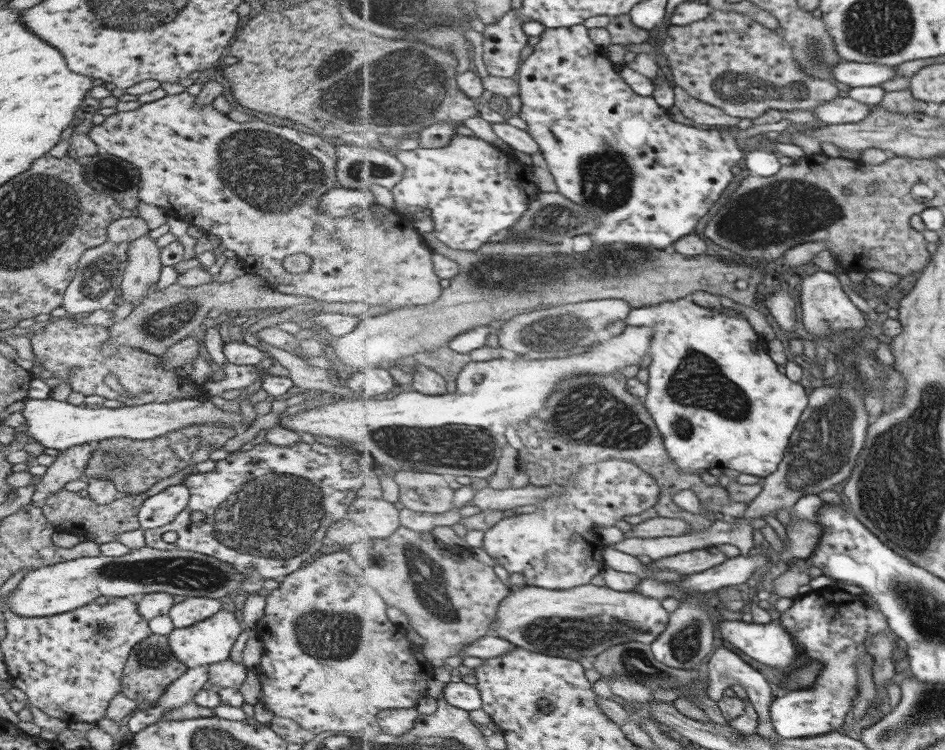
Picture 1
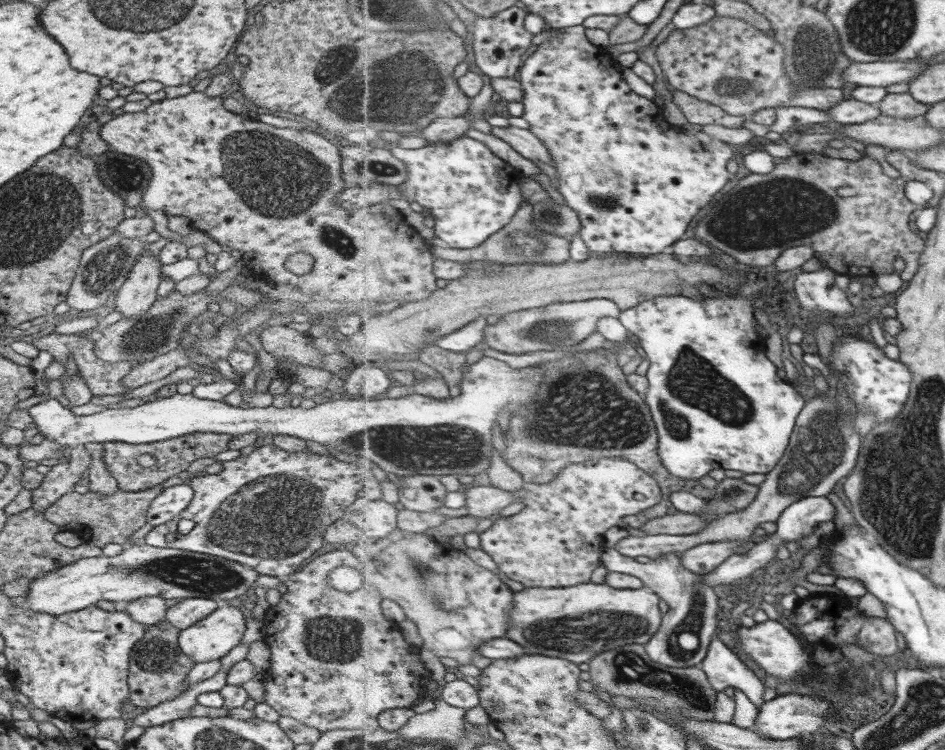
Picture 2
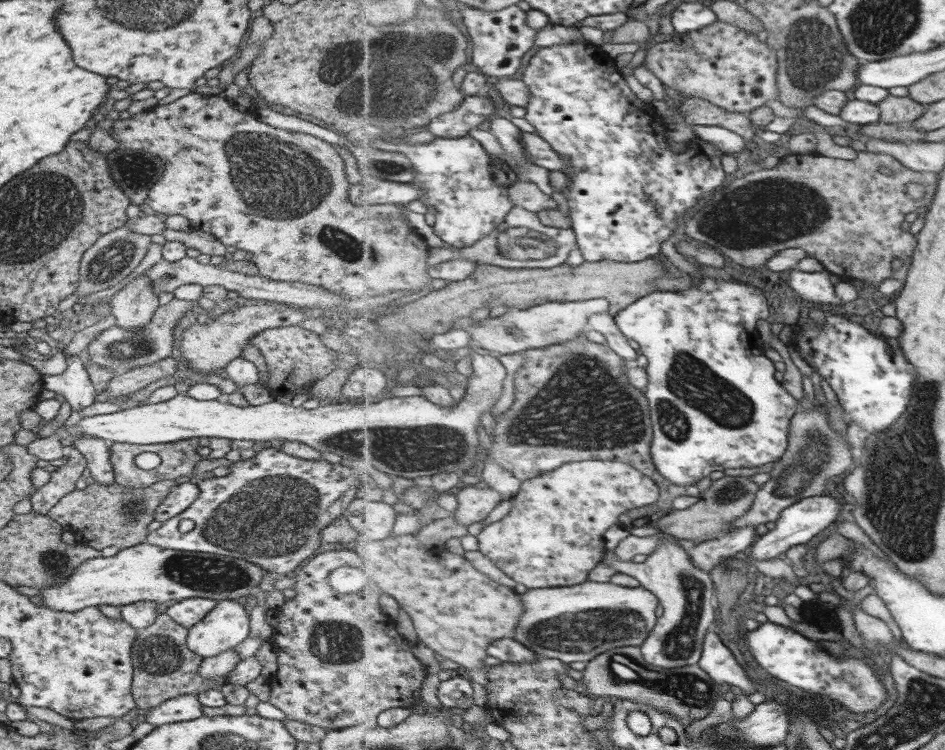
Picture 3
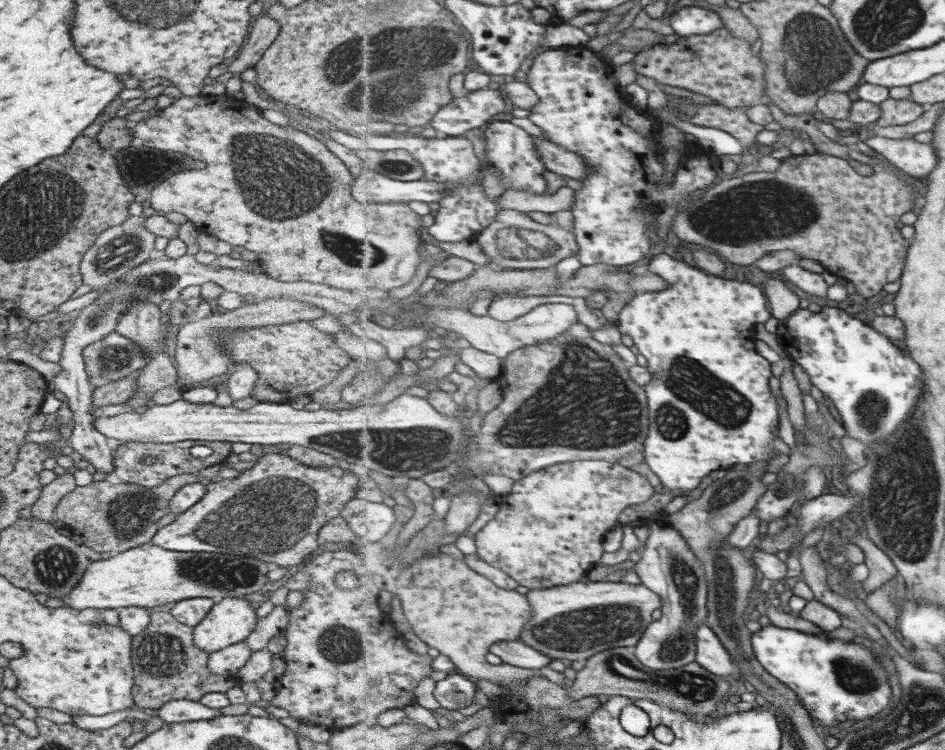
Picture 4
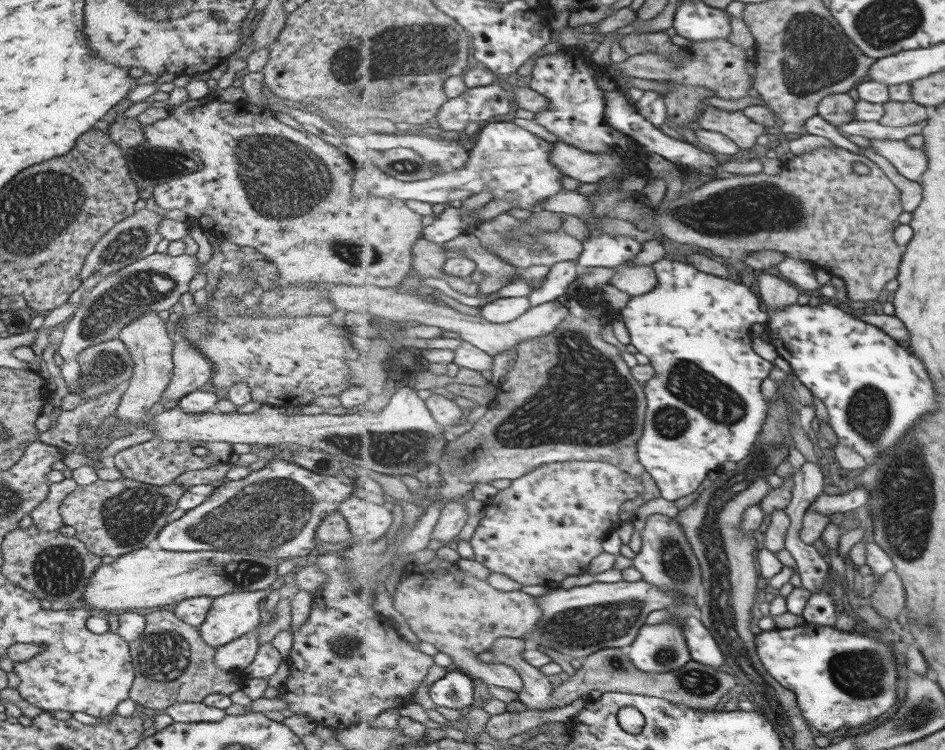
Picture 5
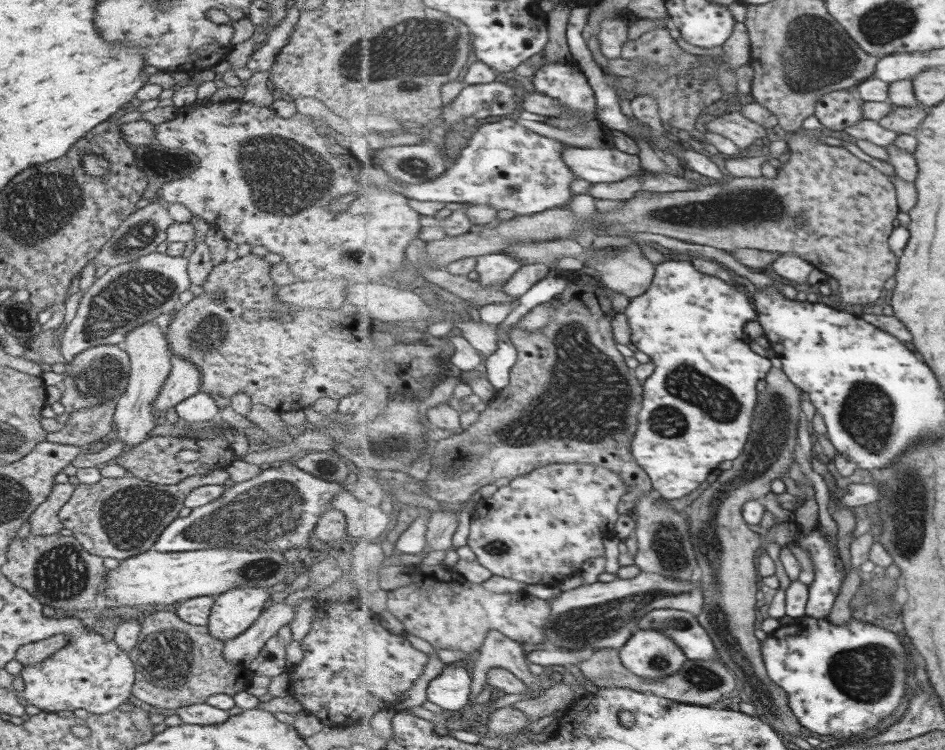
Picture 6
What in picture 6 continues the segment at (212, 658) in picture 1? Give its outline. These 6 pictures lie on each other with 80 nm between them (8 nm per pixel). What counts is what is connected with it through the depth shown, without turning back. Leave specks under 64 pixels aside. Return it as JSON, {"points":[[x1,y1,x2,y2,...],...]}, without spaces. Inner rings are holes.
{"points":[[272,587,234,588,215,595,208,620,208,633,218,641,234,639,245,632,271,603]]}

